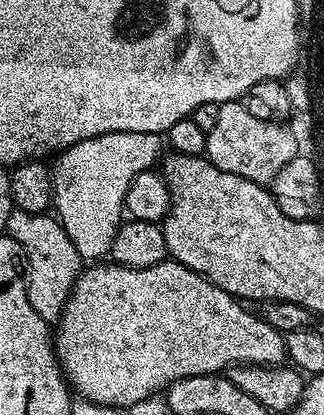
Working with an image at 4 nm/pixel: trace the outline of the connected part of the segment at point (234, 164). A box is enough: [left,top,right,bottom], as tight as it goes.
[206,100,297,186]

